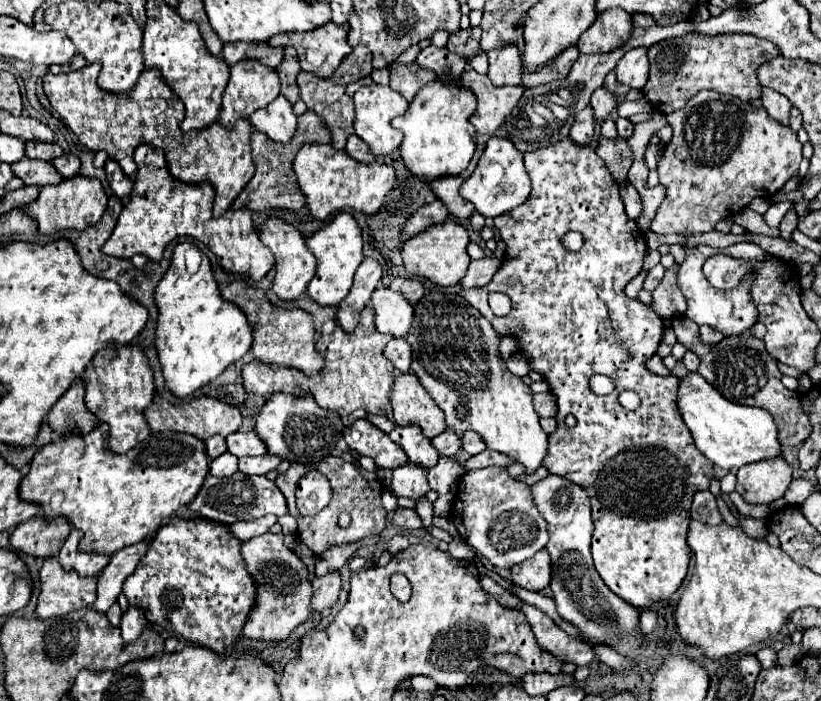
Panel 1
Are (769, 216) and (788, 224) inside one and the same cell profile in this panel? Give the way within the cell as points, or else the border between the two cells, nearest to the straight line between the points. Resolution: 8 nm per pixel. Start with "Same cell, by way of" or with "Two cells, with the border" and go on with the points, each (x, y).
Two cells, with the border (780, 228), (781, 221), (783, 221), (783, 217), (787, 215), (787, 211), (789, 211), (789, 209), (794, 208)

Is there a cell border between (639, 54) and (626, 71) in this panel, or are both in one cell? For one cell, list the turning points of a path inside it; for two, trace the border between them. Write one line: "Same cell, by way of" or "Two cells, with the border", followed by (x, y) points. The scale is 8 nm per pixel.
Same cell, by way of (630, 62)

